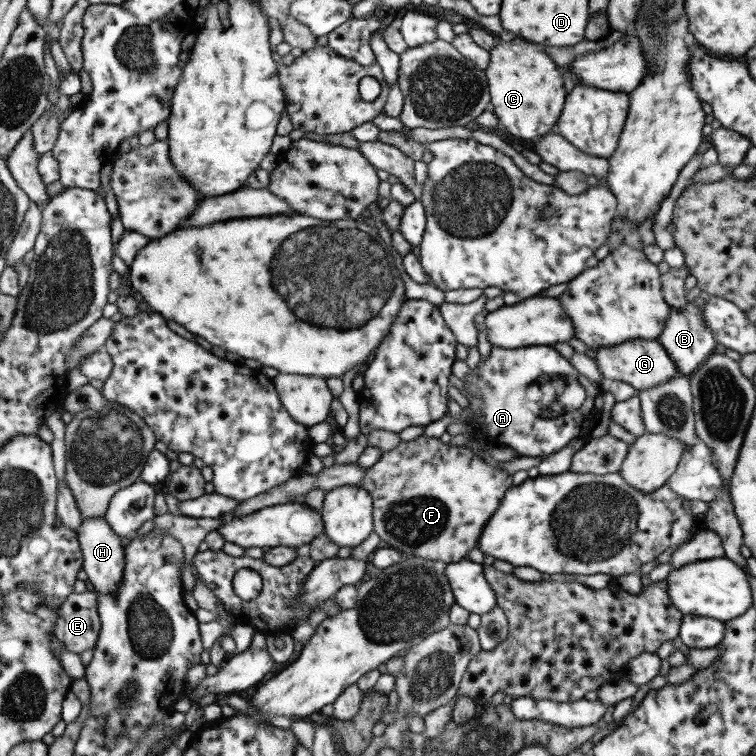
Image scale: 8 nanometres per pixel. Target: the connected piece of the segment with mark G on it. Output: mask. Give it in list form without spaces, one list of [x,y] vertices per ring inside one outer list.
[[[635,338],[609,347],[599,347],[593,356],[595,366],[603,378],[626,382],[635,388],[641,389],[657,386],[671,377],[678,376],[677,368],[661,343],[656,340],[642,340]]]

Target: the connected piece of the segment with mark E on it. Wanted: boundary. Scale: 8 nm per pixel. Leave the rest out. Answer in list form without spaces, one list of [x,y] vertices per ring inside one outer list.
[[[84,591],[83,593],[71,593],[57,608],[57,617],[53,625],[53,636],[57,642],[63,643],[65,651],[79,654],[83,650],[89,650],[95,644],[100,628],[98,615],[96,614],[96,592]]]

